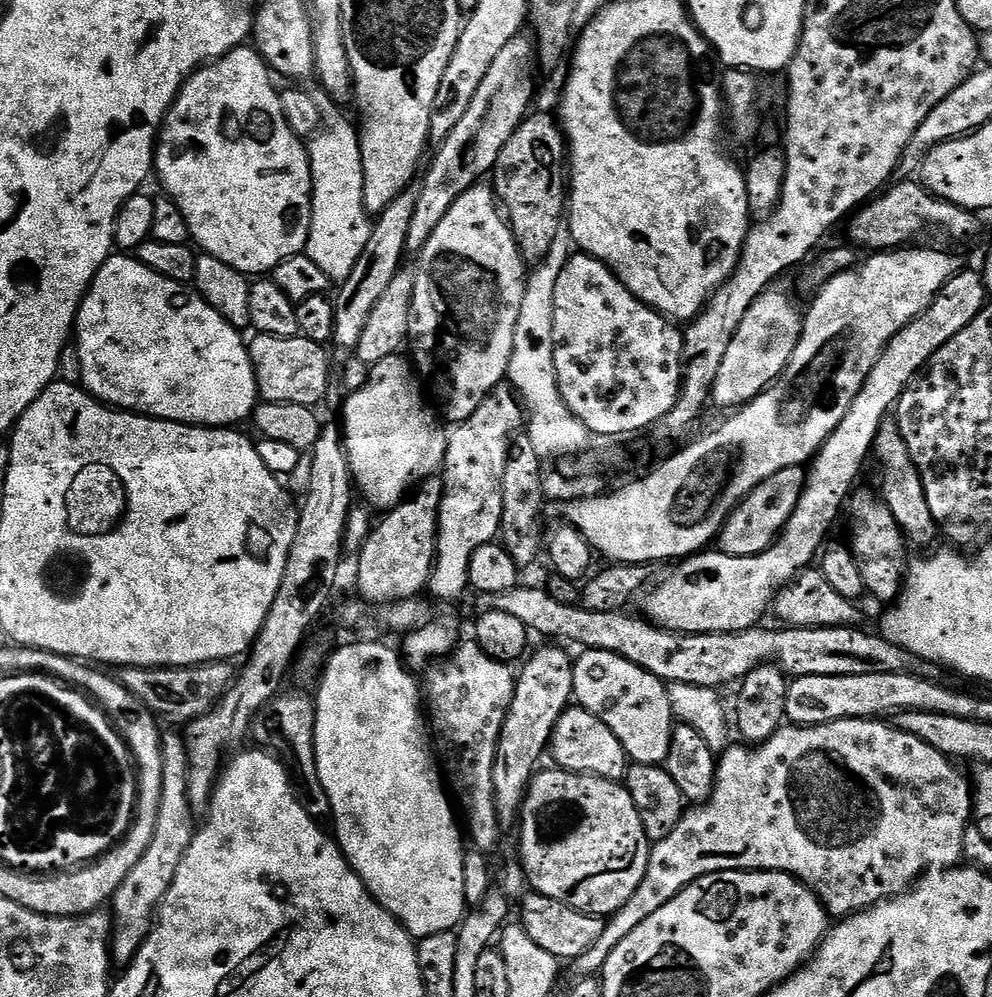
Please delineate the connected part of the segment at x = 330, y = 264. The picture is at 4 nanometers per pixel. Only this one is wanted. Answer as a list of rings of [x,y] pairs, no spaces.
[[[316,90],[312,92],[312,97],[320,107],[320,123],[323,127],[307,145],[312,171],[312,221],[306,254],[330,282],[343,282],[350,278],[350,270],[354,270],[354,262],[358,262],[358,257],[362,255],[374,223],[364,205],[360,134],[357,125],[353,121],[351,124],[340,113],[341,105],[333,103],[327,93]]]

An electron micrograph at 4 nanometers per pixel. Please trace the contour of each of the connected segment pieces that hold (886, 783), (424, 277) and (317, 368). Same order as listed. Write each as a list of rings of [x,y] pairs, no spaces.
[[[861,718],[859,720],[836,720],[832,724],[816,724],[812,728],[781,726],[764,744],[753,748],[748,746],[729,747],[719,757],[716,765],[716,785],[712,787],[712,795],[699,806],[689,807],[685,811],[678,826],[674,826],[670,838],[662,838],[651,845],[648,854],[648,869],[646,870],[646,878],[642,878],[642,886],[638,886],[638,890],[634,890],[634,898],[630,898],[630,902],[626,902],[626,906],[619,908],[613,916],[607,917],[602,936],[598,938],[593,948],[586,950],[584,954],[574,960],[576,976],[580,978],[595,977],[603,969],[606,958],[610,958],[610,954],[614,954],[614,946],[618,946],[618,942],[622,942],[622,938],[627,938],[634,931],[634,926],[646,922],[646,918],[650,918],[650,914],[654,914],[654,910],[662,910],[662,906],[666,906],[666,902],[670,902],[670,898],[674,898],[685,886],[694,883],[698,878],[709,876],[715,872],[785,872],[803,882],[819,898],[829,917],[843,918],[854,912],[862,912],[865,908],[872,908],[884,900],[891,900],[893,896],[901,896],[926,872],[957,867],[965,859],[963,838],[974,820],[973,791],[969,777],[963,776],[952,765],[955,763],[949,757],[943,756],[938,750],[934,750],[934,746],[906,734],[891,723],[888,723],[889,725],[884,723],[888,722],[881,722],[876,718]]]
[[[477,182],[453,202],[446,212],[446,216],[442,218],[442,222],[439,222],[437,228],[430,234],[429,240],[415,257],[415,260],[414,298],[412,299],[412,309],[410,310],[410,326],[408,327],[407,339],[410,348],[412,344],[412,356],[410,355],[410,360],[414,365],[415,371],[422,377],[427,391],[429,393],[432,391],[433,394],[436,395],[436,400],[440,403],[440,408],[438,407],[439,415],[443,417],[445,421],[452,420],[451,423],[453,425],[461,424],[463,420],[468,420],[474,414],[474,410],[478,410],[478,406],[490,393],[505,383],[508,375],[508,363],[511,358],[511,350],[514,345],[514,330],[517,325],[518,312],[521,309],[524,294],[526,261],[524,255],[520,252],[519,246],[516,244],[512,228],[508,224],[496,199],[495,192],[484,182]]]
[[[253,335],[253,340],[247,341],[250,362],[254,366],[256,390],[261,401],[270,404],[306,404],[316,406],[316,403],[327,397],[330,381],[328,381],[328,356],[325,345],[315,344],[307,336],[291,336],[278,338],[277,336]]]

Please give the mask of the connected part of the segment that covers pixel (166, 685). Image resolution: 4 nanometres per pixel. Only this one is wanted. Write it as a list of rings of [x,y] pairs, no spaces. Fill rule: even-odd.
[[[215,660],[213,664],[195,664],[189,668],[120,668],[118,679],[165,725],[187,726],[206,715],[223,698],[224,691],[238,675],[237,669],[232,667],[229,661]]]

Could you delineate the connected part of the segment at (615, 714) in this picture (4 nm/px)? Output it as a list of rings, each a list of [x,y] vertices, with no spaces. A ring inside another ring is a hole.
[[[585,649],[580,655],[573,661],[575,701],[614,731],[633,763],[663,765],[676,725],[664,681],[612,651]]]

